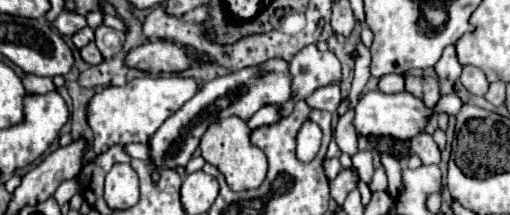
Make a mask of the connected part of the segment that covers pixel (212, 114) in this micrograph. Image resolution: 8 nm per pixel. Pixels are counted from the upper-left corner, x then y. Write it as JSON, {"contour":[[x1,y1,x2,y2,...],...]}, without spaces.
{"contour":[[267,60,257,68,243,68,207,82,205,88,197,92,197,96,193,96,171,118,167,118,163,126,147,140,149,164,155,166,151,178,159,180,163,170,185,166,193,156,195,148,199,146,201,136,213,122,229,116,239,116,241,120,247,120,249,116,253,116,253,112,261,108,261,104,283,104,289,98,291,98,291,80,289,80,287,62,283,60]]}

